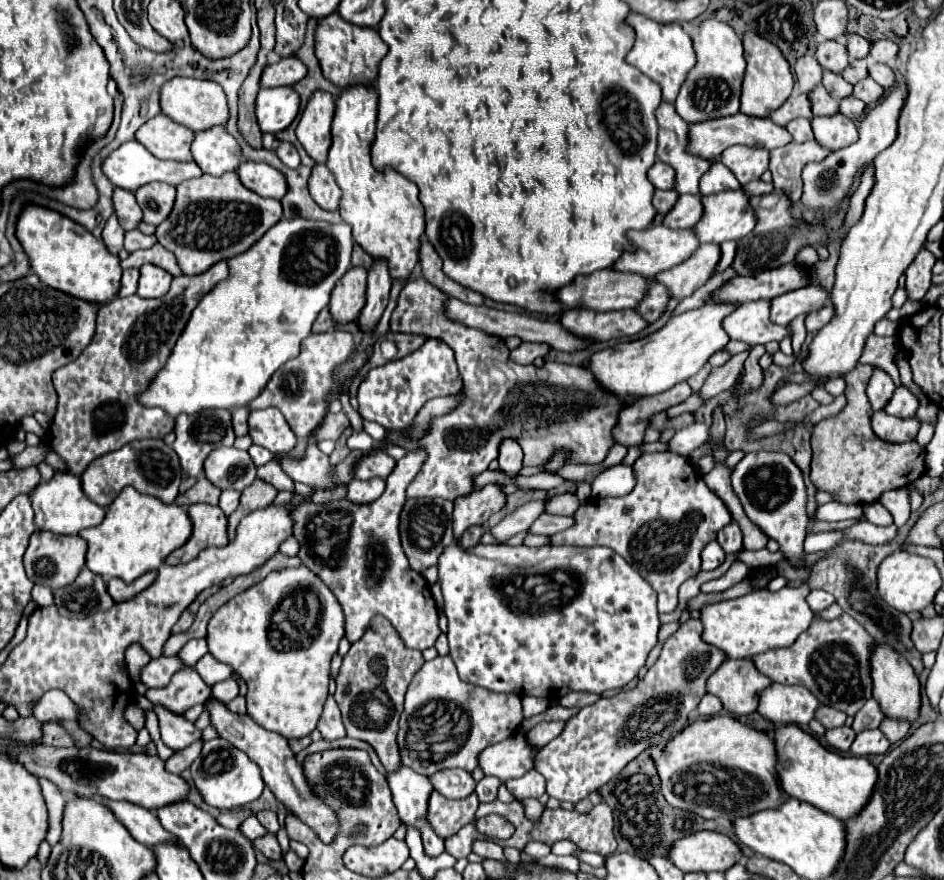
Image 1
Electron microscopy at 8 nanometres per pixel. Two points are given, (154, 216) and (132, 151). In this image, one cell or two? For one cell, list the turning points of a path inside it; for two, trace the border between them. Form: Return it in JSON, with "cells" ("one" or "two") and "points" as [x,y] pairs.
{"cells":"two","points":[[134,193],[139,187],[144,187],[146,184],[149,183],[155,183],[155,181],[165,182],[166,184],[171,184],[172,186],[176,187]]}

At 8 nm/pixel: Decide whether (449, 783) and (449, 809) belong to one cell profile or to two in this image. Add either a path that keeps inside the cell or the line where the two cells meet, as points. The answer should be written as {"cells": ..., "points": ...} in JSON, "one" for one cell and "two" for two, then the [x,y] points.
{"cells":"two","points":[[433,789],[440,792],[442,796],[454,800],[466,798],[466,796],[469,796],[470,794],[472,794],[472,792],[475,791]]}

